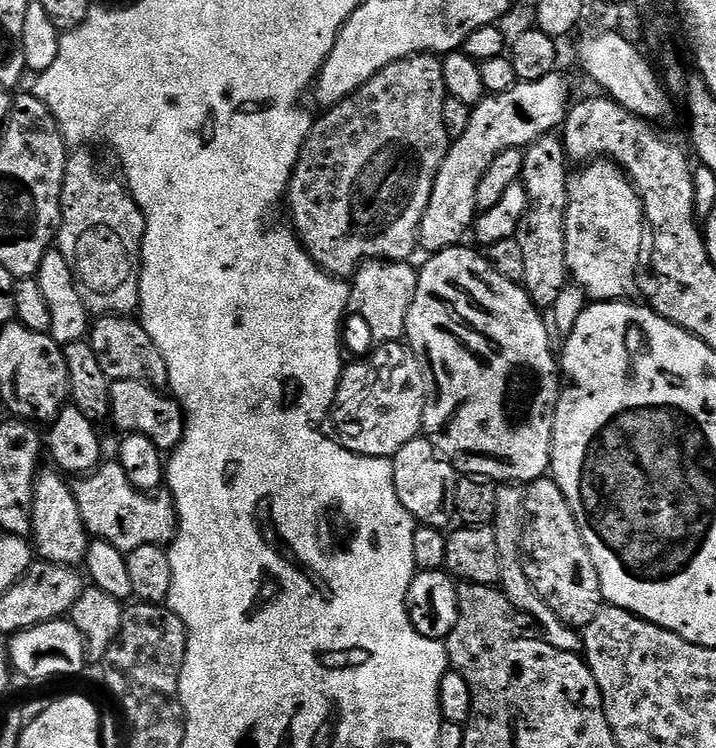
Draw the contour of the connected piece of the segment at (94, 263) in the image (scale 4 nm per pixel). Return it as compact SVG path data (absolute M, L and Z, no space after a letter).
M77 147L66 162L58 244L74 270L84 305L93 317L132 314L140 306L141 256L148 222L125 181L111 180L92 150Z

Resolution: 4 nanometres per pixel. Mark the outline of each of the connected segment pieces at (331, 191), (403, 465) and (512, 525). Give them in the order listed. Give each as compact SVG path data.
M436 54L411 56L406 60L394 62L386 70L382 70L374 78L370 78L370 82L363 84L354 95L347 96L345 100L338 102L333 108L327 109L323 113L324 117L313 123L312 131L308 133L304 143L304 149L300 151L296 169L292 171L292 181L288 183L286 205L288 204L288 212L292 215L293 225L291 224L291 227L300 243L304 245L304 249L307 250L308 257L318 267L323 268L329 276L352 278L355 277L363 265L371 261L408 262L413 259L411 256L418 252L420 223L426 214L426 206L430 206L432 201L432 191L450 147L450 133L444 117L448 98L443 59Z
M417 438L406 442L402 450L391 457L394 470L394 490L398 490L398 502L420 524L447 529L448 523L456 516L456 465L443 452L439 452L427 438Z
M511 482L497 487L498 506L496 507L496 519L494 527L498 538L498 570L500 571L499 589L504 593L504 597L511 602L517 613L529 616L536 620L536 624L541 628L542 638L550 646L554 646L563 652L572 652L573 634L566 634L558 626L558 622L552 618L550 610L546 610L548 603L536 593L531 582L526 582L528 576L522 576L520 571L524 568L525 560L518 560L518 549L522 547L524 539L524 488L521 485Z

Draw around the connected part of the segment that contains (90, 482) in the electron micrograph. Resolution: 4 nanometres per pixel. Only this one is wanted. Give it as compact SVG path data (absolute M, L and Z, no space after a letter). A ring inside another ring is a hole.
M118 462L101 463L95 472L77 479L74 484L76 501L82 510L84 524L93 537L110 542L119 552L129 553L138 550L143 544L171 545L178 531L176 502L167 491L160 490L155 494L141 492L130 482L126 470Z

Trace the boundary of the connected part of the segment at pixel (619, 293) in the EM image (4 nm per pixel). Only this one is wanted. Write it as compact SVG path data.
M604 162L581 168L584 169L568 182L568 270L571 279L584 287L589 301L623 300L631 297L636 288L636 267L640 264L640 251L646 248L644 203L623 171Z

